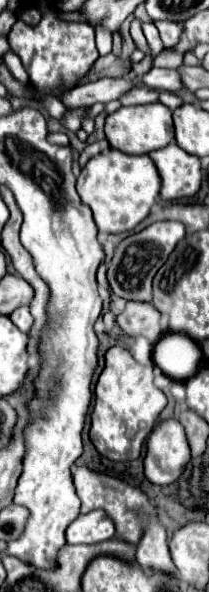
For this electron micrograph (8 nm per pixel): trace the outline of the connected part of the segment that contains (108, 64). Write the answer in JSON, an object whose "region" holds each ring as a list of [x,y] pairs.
{"region":[[[113,52],[107,56],[99,56],[97,62],[93,64],[93,68],[89,70],[89,74],[83,78],[83,82],[91,82],[91,80],[99,80],[103,76],[127,76],[131,72],[131,64],[121,60],[119,56],[115,56]]]}

